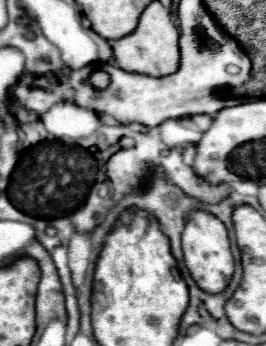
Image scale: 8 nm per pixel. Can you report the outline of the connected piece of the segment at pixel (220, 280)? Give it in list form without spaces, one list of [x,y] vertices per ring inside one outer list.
[[[194,212],[182,232],[182,250],[186,266],[200,290],[204,290],[206,294],[220,294],[226,290],[228,280],[234,274],[234,256],[230,250],[226,226],[216,216],[206,212]]]

